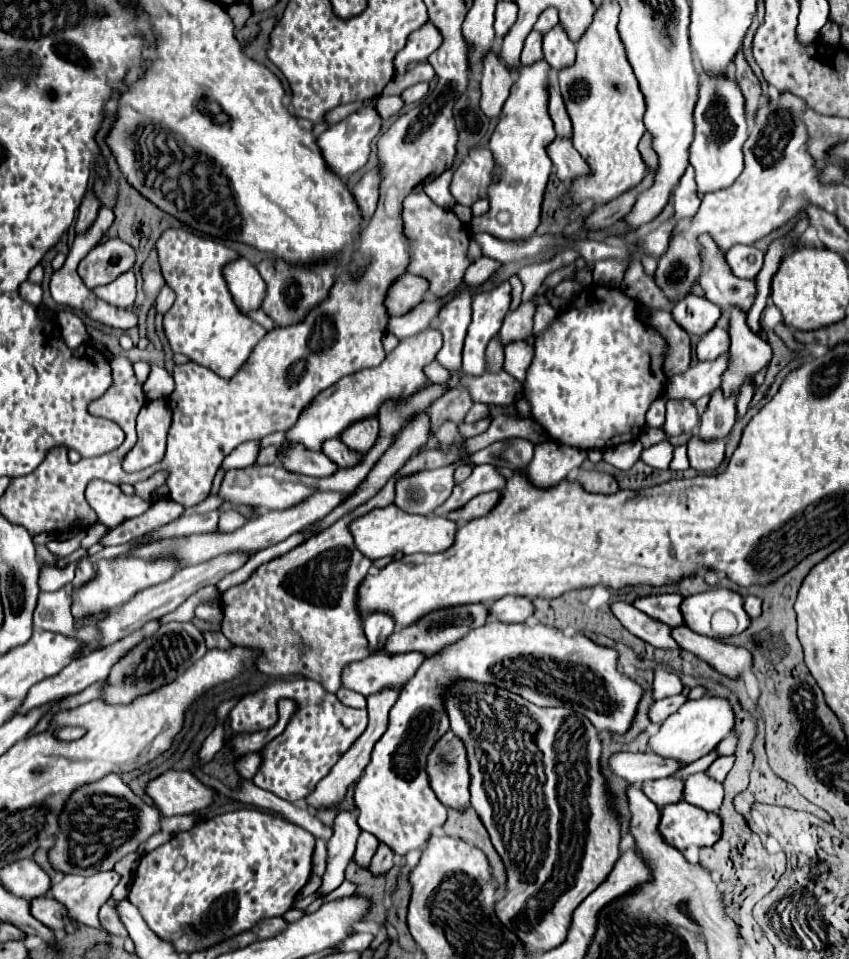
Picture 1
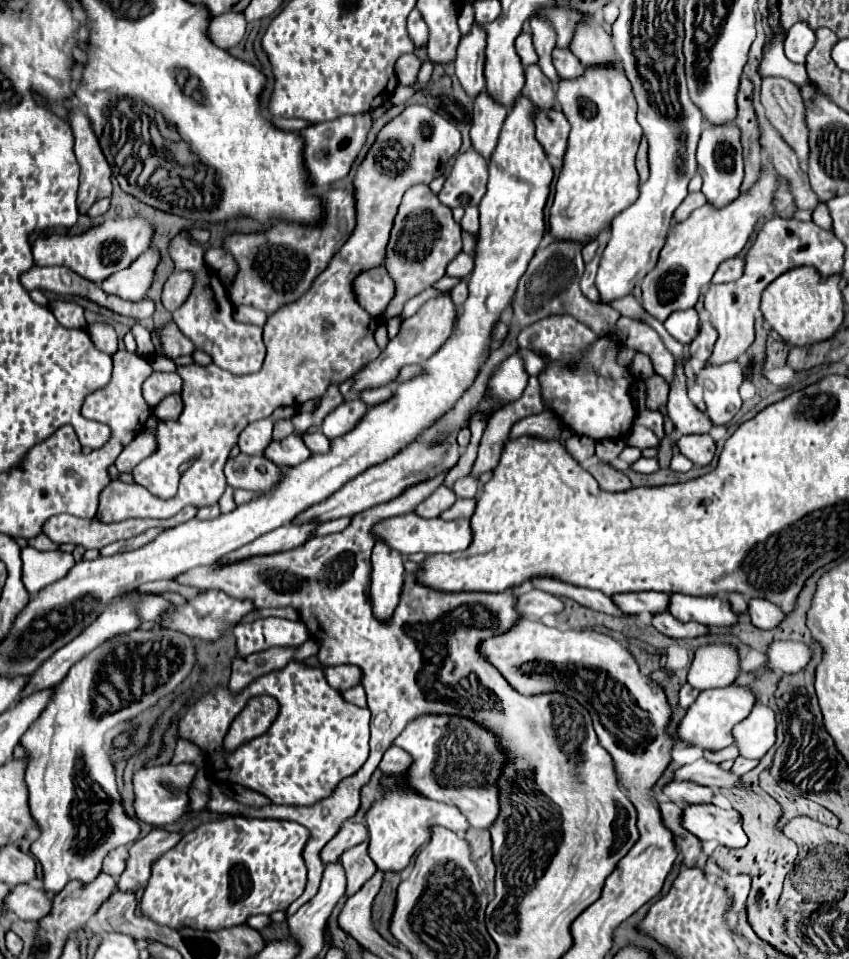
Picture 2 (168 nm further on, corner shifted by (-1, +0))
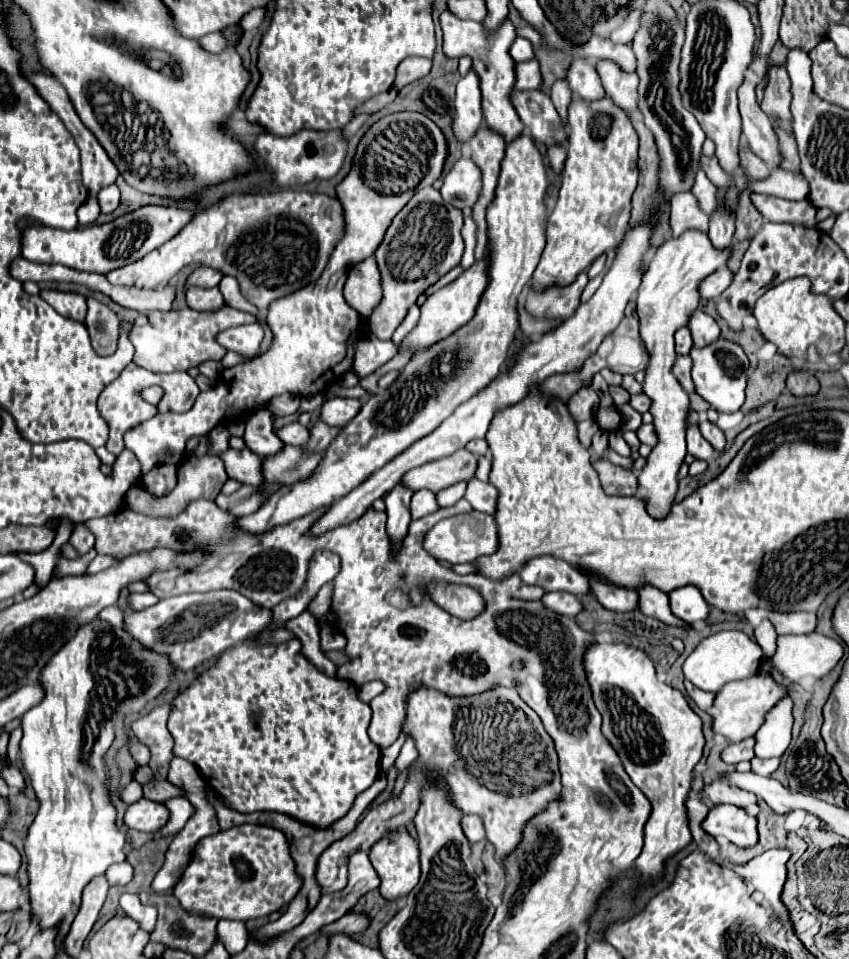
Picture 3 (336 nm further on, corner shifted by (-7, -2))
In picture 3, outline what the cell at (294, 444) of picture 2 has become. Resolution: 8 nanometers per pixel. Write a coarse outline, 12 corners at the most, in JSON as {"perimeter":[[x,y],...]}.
{"perimeter":[[260,409],[246,423],[242,439],[258,457],[282,449],[270,429],[270,411]]}

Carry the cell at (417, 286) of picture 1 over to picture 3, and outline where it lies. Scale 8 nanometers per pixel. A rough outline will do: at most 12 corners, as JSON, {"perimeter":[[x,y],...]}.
{"perimeter":[[374,257],[348,269],[346,301],[362,317],[380,303]]}

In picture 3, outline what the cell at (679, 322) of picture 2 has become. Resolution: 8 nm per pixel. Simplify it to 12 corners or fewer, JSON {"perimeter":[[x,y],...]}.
{"perimeter":[[688,327],[676,331],[676,353],[688,355],[692,337]]}

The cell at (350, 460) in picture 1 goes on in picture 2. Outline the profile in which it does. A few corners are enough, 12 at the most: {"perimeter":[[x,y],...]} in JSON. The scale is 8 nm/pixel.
{"perimeter":[[306,433],[312,453],[328,453],[330,439],[324,433]]}

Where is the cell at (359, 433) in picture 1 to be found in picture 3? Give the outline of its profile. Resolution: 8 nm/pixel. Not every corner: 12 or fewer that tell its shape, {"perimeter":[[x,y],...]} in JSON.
{"perimeter":[[326,399],[320,419],[344,427],[360,411],[360,399]]}

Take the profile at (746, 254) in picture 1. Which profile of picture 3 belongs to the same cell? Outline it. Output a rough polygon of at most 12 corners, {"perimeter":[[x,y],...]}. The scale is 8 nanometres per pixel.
{"perimeter":[[730,269],[714,271],[698,285],[700,299],[716,299],[732,283]]}

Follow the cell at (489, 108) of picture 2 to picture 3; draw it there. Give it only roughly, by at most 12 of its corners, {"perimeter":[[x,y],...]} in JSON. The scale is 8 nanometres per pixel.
{"perimeter":[[482,127],[470,139],[482,189],[472,219],[478,225],[476,259],[488,247],[486,209],[494,201],[504,139]]}

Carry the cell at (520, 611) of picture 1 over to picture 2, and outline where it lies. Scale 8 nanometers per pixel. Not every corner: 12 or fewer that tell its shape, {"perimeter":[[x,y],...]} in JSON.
{"perimeter":[[540,589],[516,597],[516,611],[526,619],[560,613],[562,601]]}

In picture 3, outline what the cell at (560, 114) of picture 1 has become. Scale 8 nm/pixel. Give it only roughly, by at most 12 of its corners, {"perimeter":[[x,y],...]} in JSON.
{"perimeter":[[536,59],[516,63],[516,89],[540,89]]}

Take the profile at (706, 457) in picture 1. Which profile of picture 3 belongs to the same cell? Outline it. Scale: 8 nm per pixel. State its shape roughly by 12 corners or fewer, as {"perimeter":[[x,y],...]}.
{"perimeter":[[698,425],[686,431],[688,453],[696,459],[712,459],[712,445]]}

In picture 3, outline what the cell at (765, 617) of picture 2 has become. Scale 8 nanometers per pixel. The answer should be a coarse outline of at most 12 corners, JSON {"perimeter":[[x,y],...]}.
{"perimeter":[[770,613],[778,635],[812,633],[816,613]]}

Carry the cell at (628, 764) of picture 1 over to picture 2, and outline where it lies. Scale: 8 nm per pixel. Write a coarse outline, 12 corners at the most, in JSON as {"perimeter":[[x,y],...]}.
{"perimeter":[[706,759],[682,765],[676,781],[708,787],[734,787],[738,775]]}

